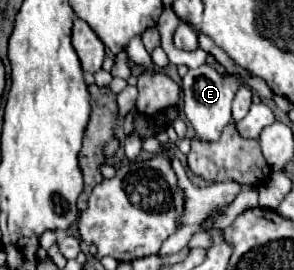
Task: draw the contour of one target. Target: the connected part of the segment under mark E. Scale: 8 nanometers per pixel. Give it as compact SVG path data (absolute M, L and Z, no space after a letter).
M203 64L197 70L189 70L185 74L181 86L184 100L183 110L199 138L209 140L209 142L219 140L221 130L233 120L231 118L231 102L243 84L245 84L245 76L229 74L229 72L219 74L219 70L215 70L209 64Z

